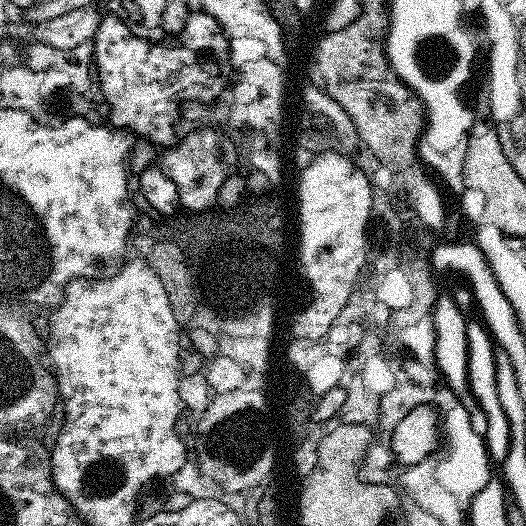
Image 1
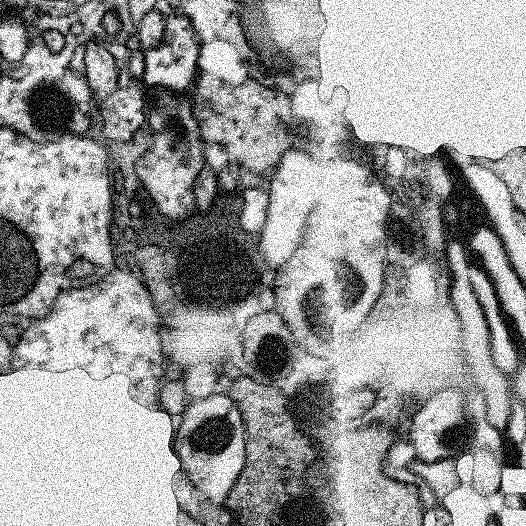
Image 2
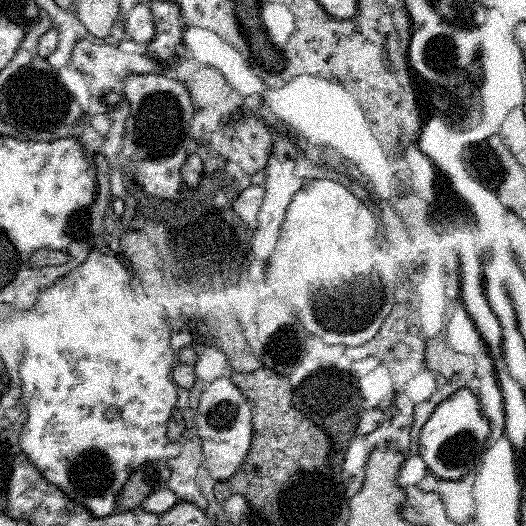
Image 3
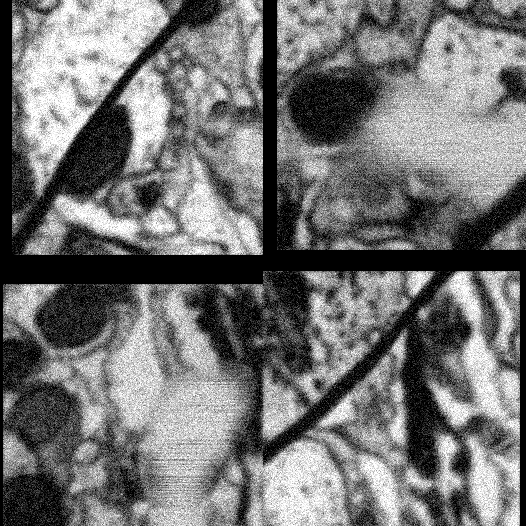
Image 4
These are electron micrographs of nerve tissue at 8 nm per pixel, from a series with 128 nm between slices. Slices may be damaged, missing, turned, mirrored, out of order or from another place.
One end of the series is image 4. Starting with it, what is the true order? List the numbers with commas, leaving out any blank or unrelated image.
4, 3, 2, 1

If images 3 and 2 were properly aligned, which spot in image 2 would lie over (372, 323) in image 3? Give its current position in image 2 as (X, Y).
(358, 314)

